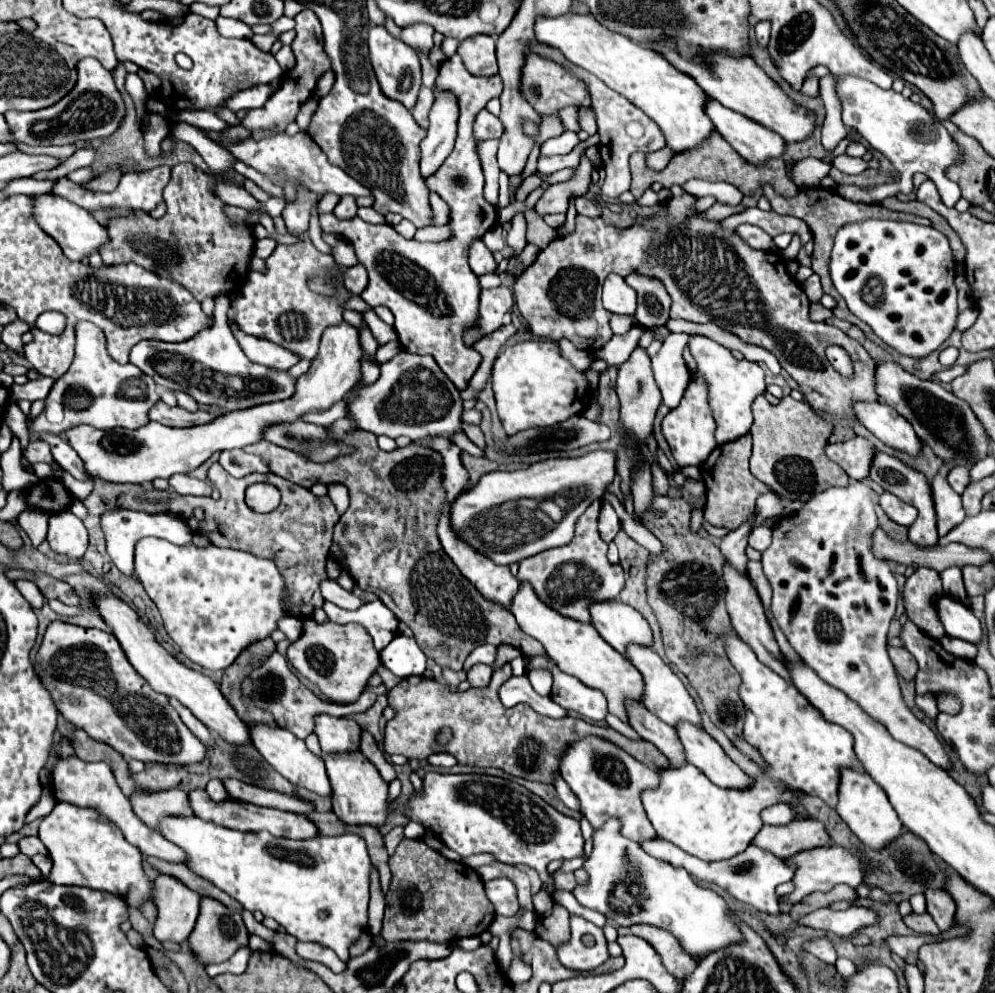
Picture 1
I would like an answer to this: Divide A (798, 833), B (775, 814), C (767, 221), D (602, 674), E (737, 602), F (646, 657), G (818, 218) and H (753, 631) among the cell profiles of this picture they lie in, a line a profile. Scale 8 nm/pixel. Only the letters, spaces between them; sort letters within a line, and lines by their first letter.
A
B
C
D
E H
F
G

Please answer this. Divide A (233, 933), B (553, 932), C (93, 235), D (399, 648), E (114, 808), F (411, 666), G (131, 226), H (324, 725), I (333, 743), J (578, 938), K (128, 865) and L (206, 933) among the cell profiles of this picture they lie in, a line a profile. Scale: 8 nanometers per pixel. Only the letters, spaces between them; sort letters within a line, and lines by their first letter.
A L
B
C
D F
E
G
H I
J
K

